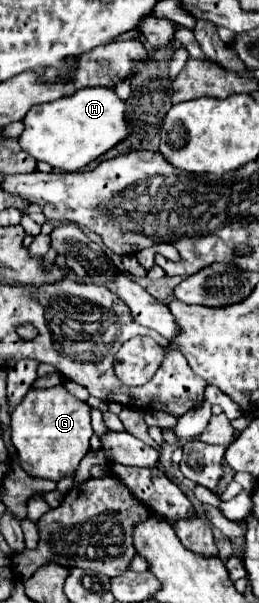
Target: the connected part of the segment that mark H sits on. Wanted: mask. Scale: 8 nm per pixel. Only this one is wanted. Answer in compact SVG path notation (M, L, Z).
M107 87L79 89L69 97L39 103L27 111L23 125L25 129L17 139L21 149L33 159L65 171L81 171L127 135L125 103Z

